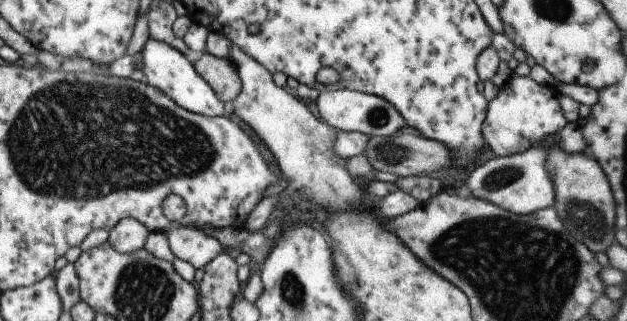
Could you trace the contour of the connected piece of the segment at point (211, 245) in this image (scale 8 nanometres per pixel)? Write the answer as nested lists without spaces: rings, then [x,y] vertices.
[[[174,224],[166,236],[171,253],[179,259],[185,259],[195,269],[203,269],[223,251],[227,251],[233,258],[243,252],[241,247],[231,248],[221,245],[217,239],[209,237],[207,233],[195,229],[193,226]]]

